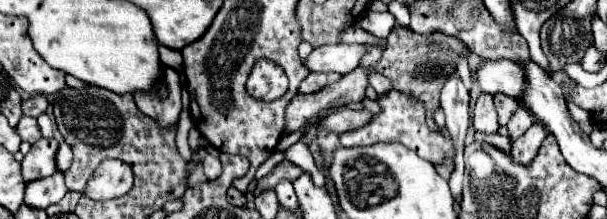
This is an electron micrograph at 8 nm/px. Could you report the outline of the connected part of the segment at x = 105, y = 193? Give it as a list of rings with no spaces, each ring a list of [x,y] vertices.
[[[107,159],[97,167],[93,177],[89,179],[85,193],[91,199],[107,201],[125,195],[131,187],[133,187],[131,167],[119,159]]]

